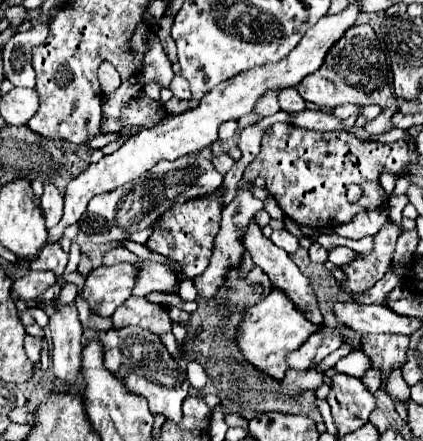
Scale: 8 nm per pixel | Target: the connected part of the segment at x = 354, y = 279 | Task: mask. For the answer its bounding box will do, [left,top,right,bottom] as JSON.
[338,219,402,293]

